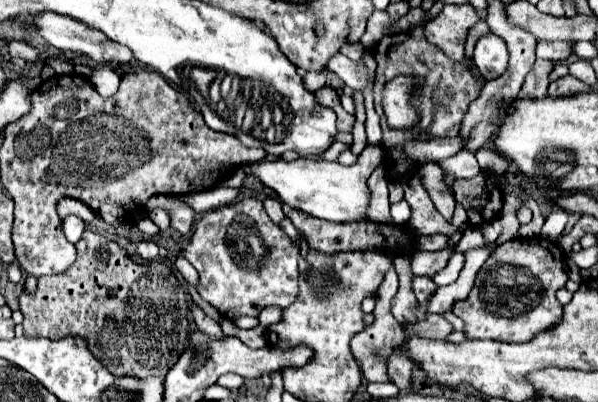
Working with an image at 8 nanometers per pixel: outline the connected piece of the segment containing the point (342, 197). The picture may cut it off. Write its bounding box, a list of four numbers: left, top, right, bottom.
[239,146,383,222]

